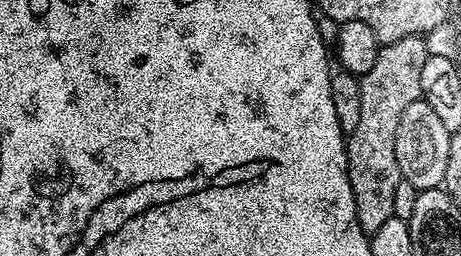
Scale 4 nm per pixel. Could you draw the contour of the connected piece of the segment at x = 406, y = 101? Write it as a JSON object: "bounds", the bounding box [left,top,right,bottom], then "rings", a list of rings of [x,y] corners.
{"bounds":[345,36,429,237],"rings":[[[422,36],[403,37],[403,41],[384,44],[377,54],[375,65],[360,76],[359,125],[355,125],[348,136],[345,148],[351,193],[355,197],[355,213],[359,217],[359,225],[370,237],[393,218],[395,188],[402,178],[399,161],[395,161],[395,132],[399,130],[403,109],[415,105],[415,101],[421,98],[423,65],[429,57]]]}

